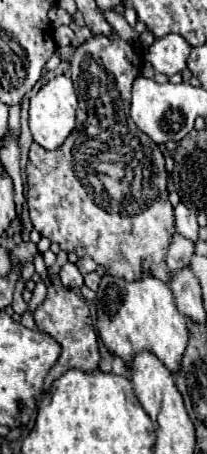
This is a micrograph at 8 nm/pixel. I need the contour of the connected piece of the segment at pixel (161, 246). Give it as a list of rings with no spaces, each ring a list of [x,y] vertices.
[[[111,31],[111,35],[93,35],[91,39],[87,39],[85,43],[81,43],[69,57],[71,63],[71,77],[73,77],[73,85],[79,97],[79,111],[77,111],[77,127],[73,129],[73,133],[67,137],[67,141],[55,149],[55,151],[47,151],[41,145],[33,143],[29,149],[29,161],[27,161],[27,207],[29,207],[29,215],[31,215],[31,223],[33,227],[47,237],[49,241],[55,241],[63,251],[73,251],[77,253],[77,257],[91,257],[97,265],[103,265],[107,269],[109,275],[113,277],[123,277],[125,281],[135,281],[139,277],[139,271],[145,267],[149,269],[155,277],[159,277],[161,281],[169,283],[171,281],[171,271],[165,265],[165,257],[167,257],[167,247],[169,247],[169,239],[175,233],[173,227],[173,205],[167,199],[167,183],[165,183],[165,159],[161,149],[145,135],[141,133],[141,129],[137,129],[137,125],[133,123],[133,119],[129,117],[129,93],[131,93],[131,85],[133,81],[141,75],[141,53],[133,43],[123,41],[115,31]]]

